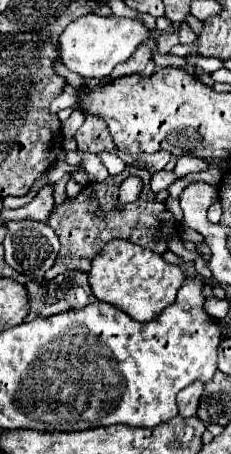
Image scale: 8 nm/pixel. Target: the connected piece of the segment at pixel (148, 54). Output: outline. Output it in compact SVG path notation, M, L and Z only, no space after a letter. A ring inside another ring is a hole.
M141 43L137 47L137 51L133 53L133 57L129 57L129 61L125 61L123 65L117 65L117 69L113 69L109 79L117 79L123 75L131 75L131 73L141 73L143 77L149 77L153 71L155 71L153 51L145 43Z

